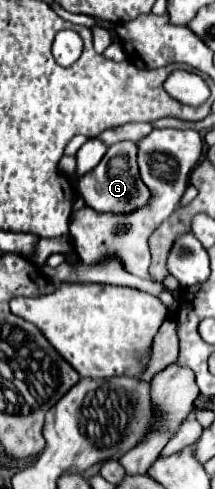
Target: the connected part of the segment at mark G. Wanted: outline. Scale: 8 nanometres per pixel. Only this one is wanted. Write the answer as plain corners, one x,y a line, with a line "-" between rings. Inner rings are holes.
117,142
117,144
109,146
109,150
103,156
103,160
99,162
99,166
93,168
89,174
81,176
77,184
79,184
79,192
85,200
85,204
97,212
129,214
133,210
143,208
151,198
149,188
139,178
135,142

